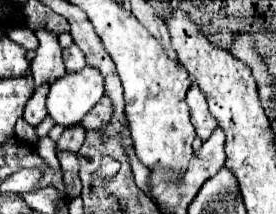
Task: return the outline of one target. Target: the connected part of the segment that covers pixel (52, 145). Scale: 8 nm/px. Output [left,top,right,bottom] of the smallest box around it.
[36,136,60,168]

